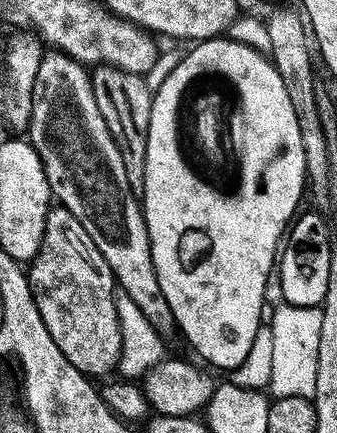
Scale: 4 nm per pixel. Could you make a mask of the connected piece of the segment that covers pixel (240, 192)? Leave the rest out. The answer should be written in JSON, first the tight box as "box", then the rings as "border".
{"box":[143,35,307,371],"border":[[[226,35],[196,42],[190,49],[193,50],[182,56],[175,71],[171,71],[171,75],[163,79],[163,87],[159,87],[153,93],[151,119],[147,131],[143,212],[149,232],[151,255],[155,263],[155,275],[159,279],[159,287],[163,287],[163,295],[167,295],[167,307],[171,307],[176,328],[179,333],[181,329],[182,335],[189,340],[190,347],[197,349],[198,355],[202,357],[200,360],[206,366],[214,365],[209,367],[230,371],[244,363],[256,332],[263,326],[261,308],[265,305],[265,288],[269,285],[269,272],[272,269],[274,272],[275,262],[279,257],[279,246],[291,222],[302,208],[301,196],[305,197],[307,193],[303,136],[299,131],[294,104],[287,95],[286,84],[283,83],[282,76],[272,60],[262,50],[233,41]]]}

